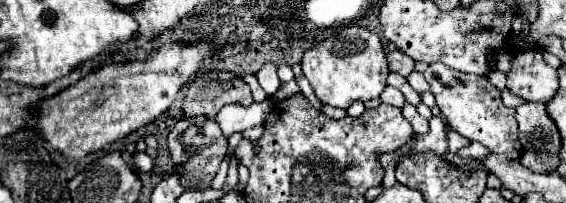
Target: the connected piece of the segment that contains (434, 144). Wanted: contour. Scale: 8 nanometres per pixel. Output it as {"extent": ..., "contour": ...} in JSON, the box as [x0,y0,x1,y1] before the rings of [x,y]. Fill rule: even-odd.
{"extent":[408,117,448,155],"contour":[[[432,117],[430,119],[430,131],[424,135],[418,135],[418,141],[408,155],[416,153],[416,151],[436,151],[436,155],[444,155],[448,151],[446,131],[448,131],[446,119],[444,117]]]}

